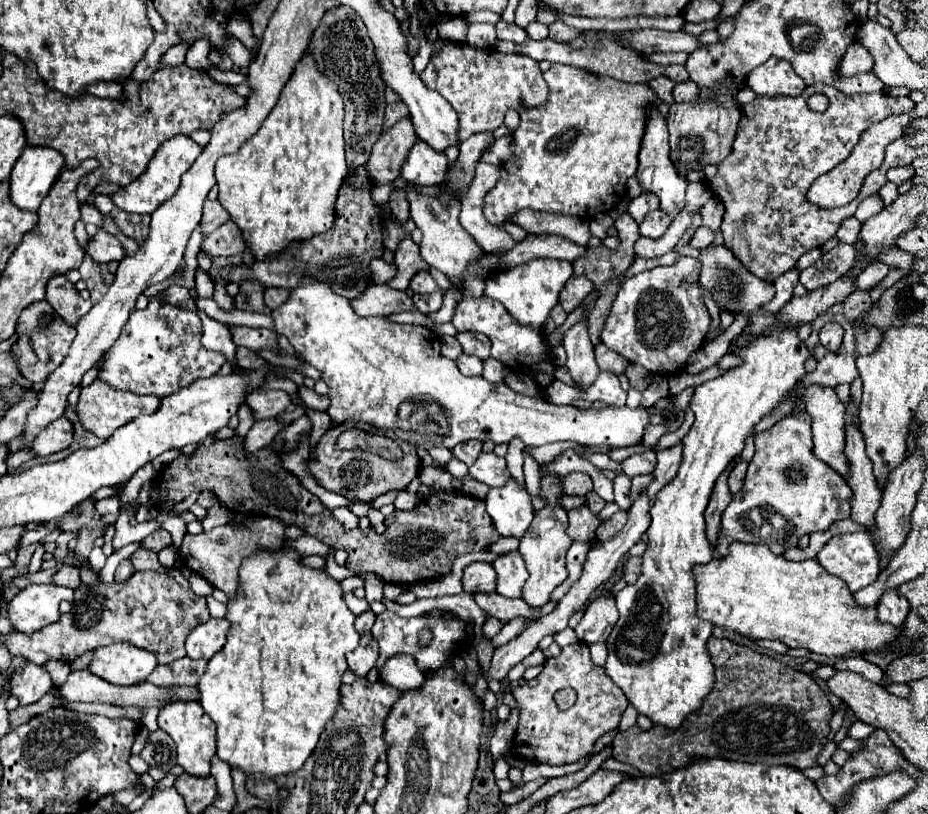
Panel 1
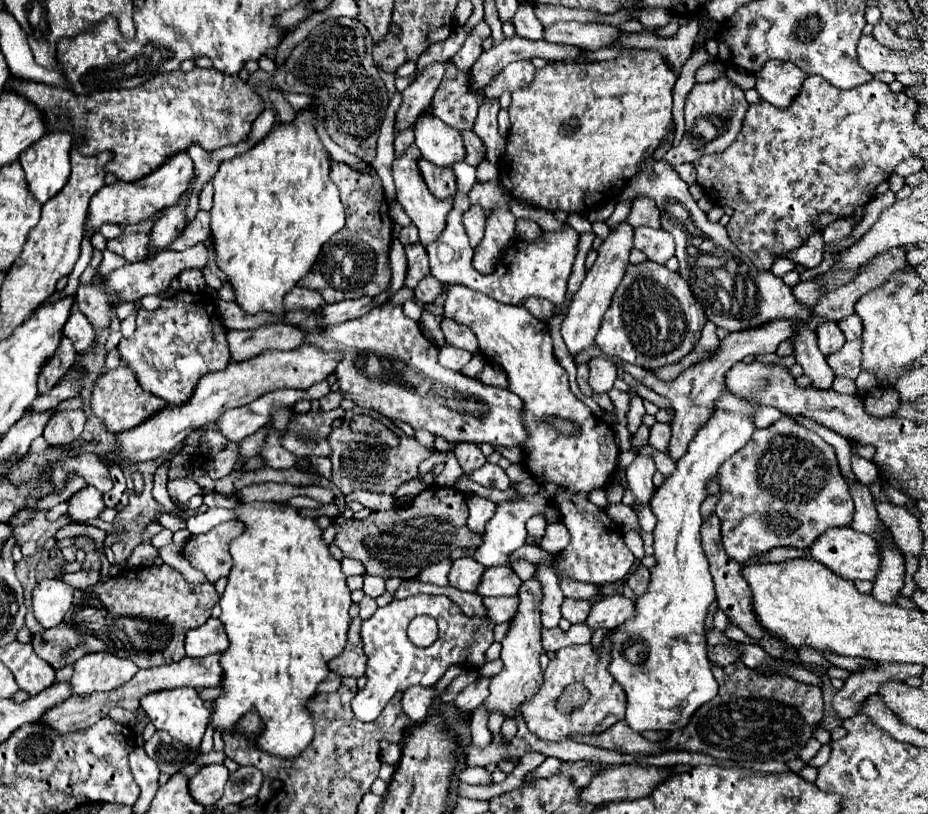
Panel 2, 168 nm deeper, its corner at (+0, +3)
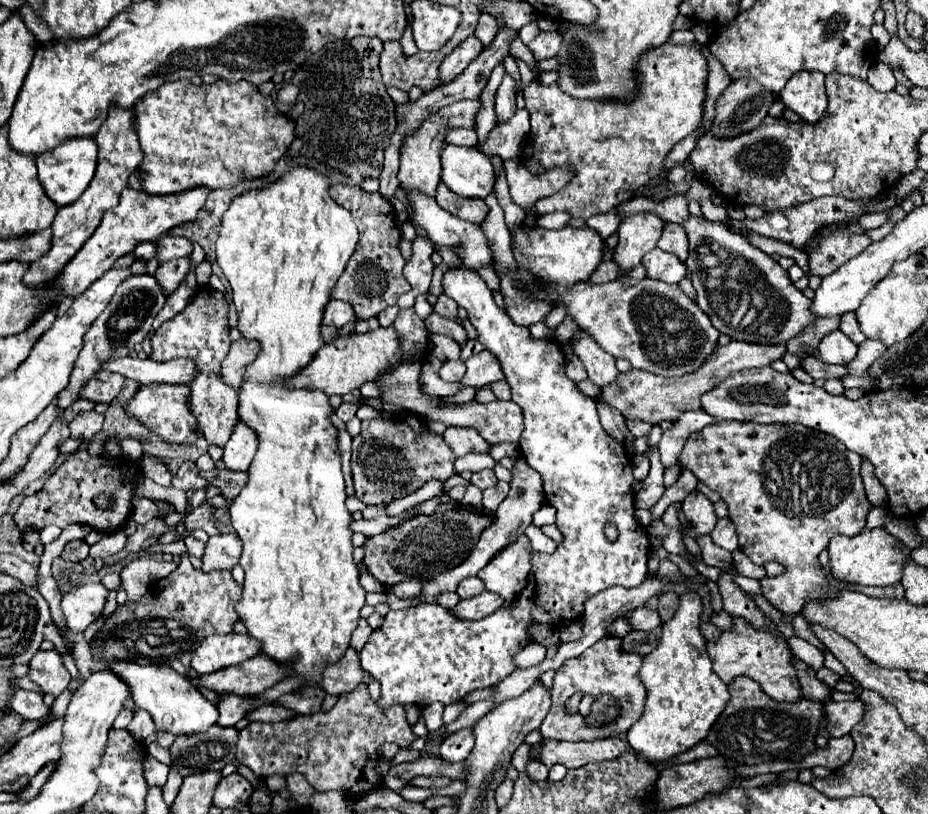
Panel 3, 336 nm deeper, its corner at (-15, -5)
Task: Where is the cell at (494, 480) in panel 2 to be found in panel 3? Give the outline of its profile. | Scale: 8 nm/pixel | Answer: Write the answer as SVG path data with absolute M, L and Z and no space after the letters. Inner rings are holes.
M499 482L499 484L495 484L495 488L491 486L491 488L483 490L483 506L485 506L485 510L495 512L497 506L505 500L505 496L507 496L507 482Z

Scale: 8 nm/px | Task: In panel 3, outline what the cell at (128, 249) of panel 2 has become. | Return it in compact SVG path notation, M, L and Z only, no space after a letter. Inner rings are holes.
M163 236L157 242L157 252L159 252L159 262L167 260L177 260L183 256L189 256L193 252L193 244L187 238L173 238L173 236Z

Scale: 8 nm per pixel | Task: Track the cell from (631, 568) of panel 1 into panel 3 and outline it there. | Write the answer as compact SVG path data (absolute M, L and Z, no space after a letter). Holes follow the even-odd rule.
M665 592L659 596L659 616L661 616L661 622L667 622L675 616L679 608L679 596L675 592Z

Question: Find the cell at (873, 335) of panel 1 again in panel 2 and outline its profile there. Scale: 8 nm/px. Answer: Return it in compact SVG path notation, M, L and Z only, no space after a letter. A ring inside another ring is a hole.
M856 314L844 318L838 322L840 330L844 332L846 340L856 340L856 338L862 338L862 324L860 324L860 318Z

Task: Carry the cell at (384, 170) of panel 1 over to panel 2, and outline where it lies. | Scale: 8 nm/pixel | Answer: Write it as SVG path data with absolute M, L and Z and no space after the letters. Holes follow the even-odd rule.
M430 64L402 92L402 106L396 112L396 124L394 124L396 134L414 126L420 112L432 102L432 96L436 92L442 76L444 76L444 64Z

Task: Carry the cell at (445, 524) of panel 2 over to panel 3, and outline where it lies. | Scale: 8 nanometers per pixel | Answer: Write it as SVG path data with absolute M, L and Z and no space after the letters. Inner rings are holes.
M457 506L449 512L439 512L433 516L415 516L397 528L391 528L379 536L365 542L365 564L367 572L373 574L383 586L393 586L403 580L427 582L447 568L461 564L475 548L481 532L491 524L485 514L471 512Z

